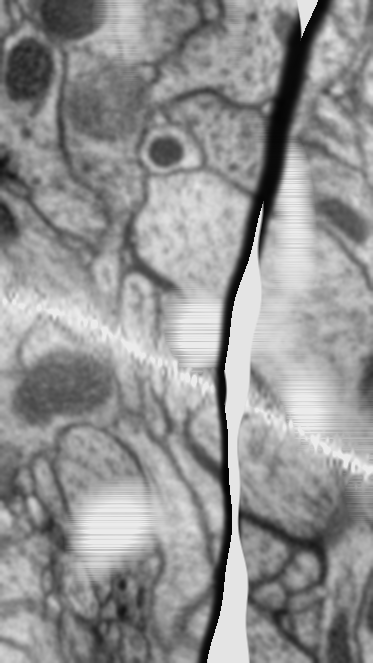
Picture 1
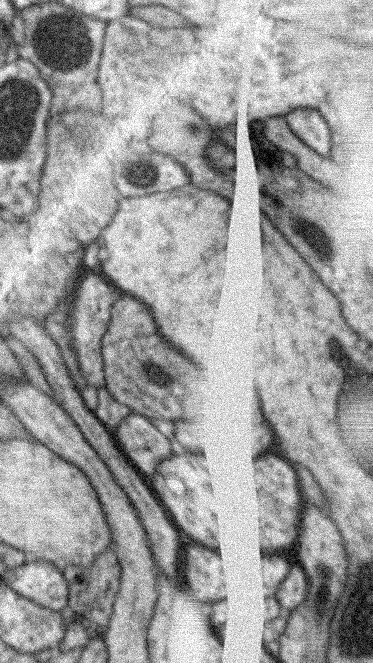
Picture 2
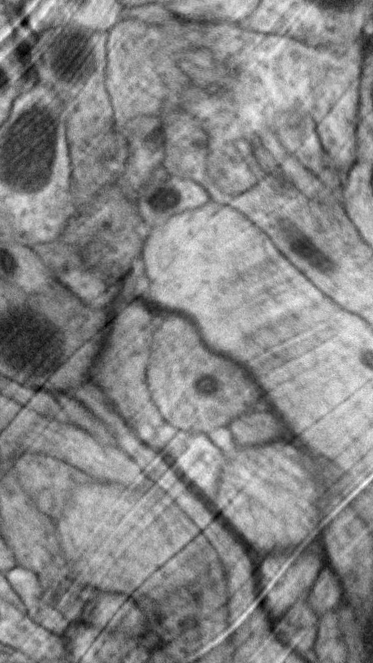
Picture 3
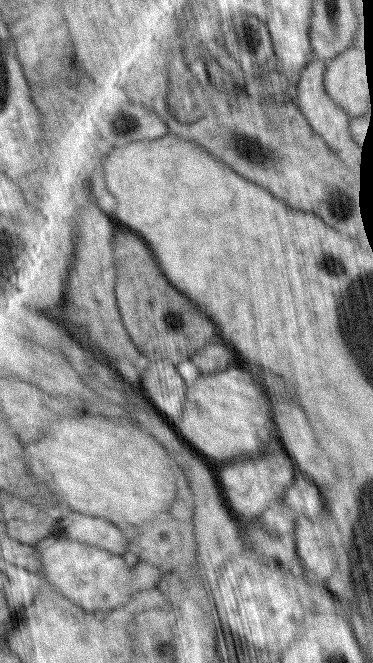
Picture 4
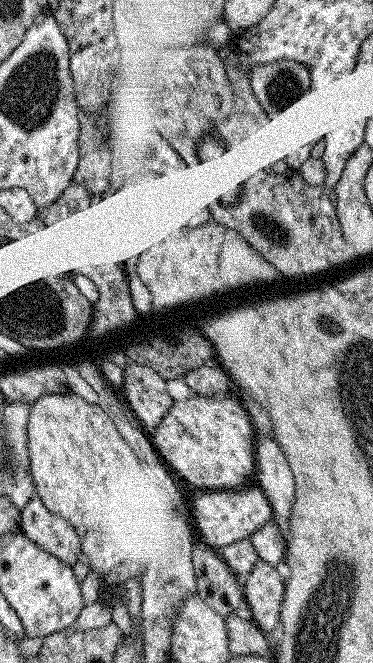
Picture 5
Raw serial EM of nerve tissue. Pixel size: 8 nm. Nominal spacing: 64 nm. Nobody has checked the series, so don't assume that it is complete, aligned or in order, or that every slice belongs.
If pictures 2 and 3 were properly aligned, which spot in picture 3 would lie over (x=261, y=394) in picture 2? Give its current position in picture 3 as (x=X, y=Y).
(x=269, y=385)

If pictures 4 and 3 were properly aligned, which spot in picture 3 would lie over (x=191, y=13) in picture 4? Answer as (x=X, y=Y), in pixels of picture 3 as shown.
(x=237, y=95)

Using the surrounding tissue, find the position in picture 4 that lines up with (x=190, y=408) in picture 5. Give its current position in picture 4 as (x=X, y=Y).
(x=199, y=384)

